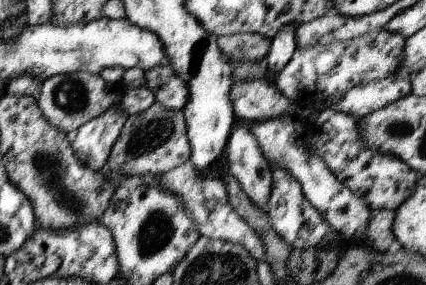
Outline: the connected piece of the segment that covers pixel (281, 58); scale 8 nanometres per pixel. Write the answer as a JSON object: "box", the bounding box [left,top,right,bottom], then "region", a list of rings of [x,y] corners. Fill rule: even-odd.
{"box":[265,25,297,74],"region":[[[284,25],[270,40],[270,50],[265,59],[268,71],[273,74],[283,69],[297,48],[296,28],[293,25]]]}

